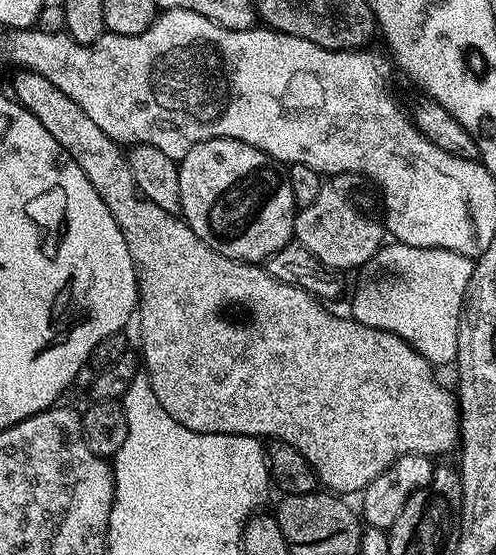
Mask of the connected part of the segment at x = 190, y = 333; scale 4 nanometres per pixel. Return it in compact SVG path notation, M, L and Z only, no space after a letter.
M37 77L30 78L16 85L16 100L24 109L31 110L39 119L39 123L43 123L43 127L47 127L47 131L51 131L51 139L55 139L55 143L59 143L59 147L63 147L63 151L67 151L67 155L71 155L71 159L75 159L75 163L79 163L79 171L83 171L83 175L87 175L91 187L95 187L95 195L99 195L99 199L103 199L103 203L107 203L107 211L111 211L111 219L115 219L119 231L123 231L123 243L127 243L127 251L131 255L133 266L137 272L135 313L138 318L141 316L142 354L140 353L140 356L143 358L143 373L149 378L149 386L151 391L155 391L155 399L159 399L159 403L163 403L163 411L167 411L167 415L171 415L171 419L175 419L180 425L191 431L200 433L238 433L244 437L276 439L291 443L291 447L295 447L295 451L299 451L299 455L303 455L303 459L307 459L318 482L326 490L337 495L360 494L376 477L383 475L383 471L387 471L387 467L391 467L391 463L395 463L403 455L414 453L420 457L437 459L440 453L449 453L452 449L454 452L458 448L461 431L458 398L454 394L452 397L437 382L437 377L433 374L435 365L424 353L413 348L398 333L393 333L389 329L377 329L354 320L352 316L340 317L339 314L324 309L321 306L324 304L312 293L295 287L291 283L283 283L279 279L275 279L269 273L268 268L262 267L260 264L236 261L227 255L219 255L219 251L207 247L207 243L203 243L199 239L199 235L195 235L195 231L191 231L189 224L178 214L163 211L163 207L155 207L155 203L151 203L138 193L135 179L131 179L129 162L122 146L109 138L85 114L83 107L79 107L79 103L67 99L58 88L49 82Z

